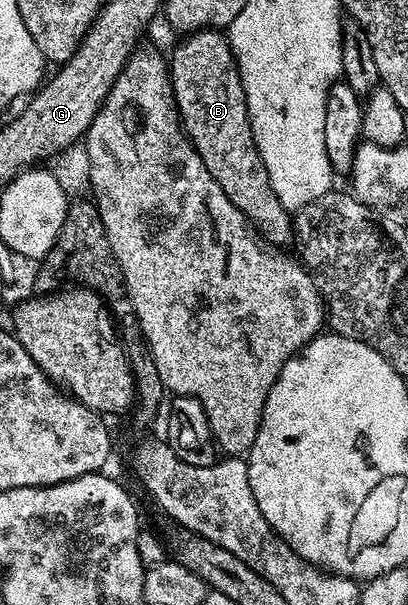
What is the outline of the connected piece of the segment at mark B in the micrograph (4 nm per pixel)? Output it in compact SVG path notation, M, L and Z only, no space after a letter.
M218 28L196 30L183 38L186 39L168 58L170 87L174 89L174 107L178 109L181 129L200 160L204 160L204 168L212 172L212 180L244 212L247 223L271 247L285 247L285 242L292 238L292 214L276 200L268 168L260 160L230 39Z

